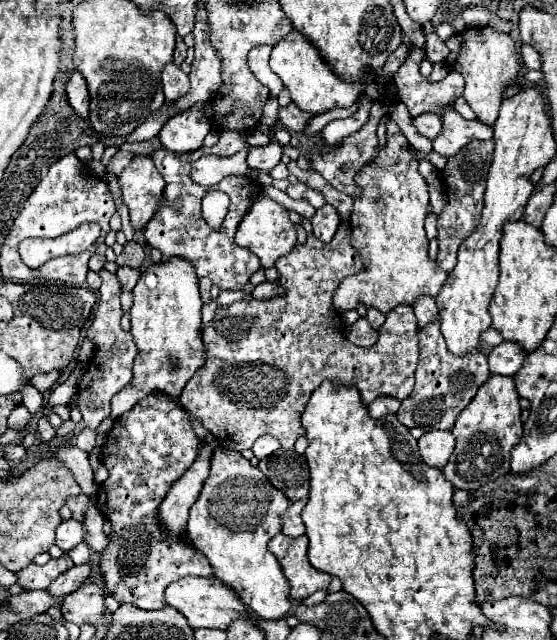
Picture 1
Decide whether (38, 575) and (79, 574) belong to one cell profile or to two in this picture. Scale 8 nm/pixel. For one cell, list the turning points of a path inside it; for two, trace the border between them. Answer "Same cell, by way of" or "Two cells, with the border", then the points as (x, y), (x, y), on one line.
Two cells, with the border (47, 589), (53, 580), (56, 580), (63, 572), (68, 572), (76, 565)

